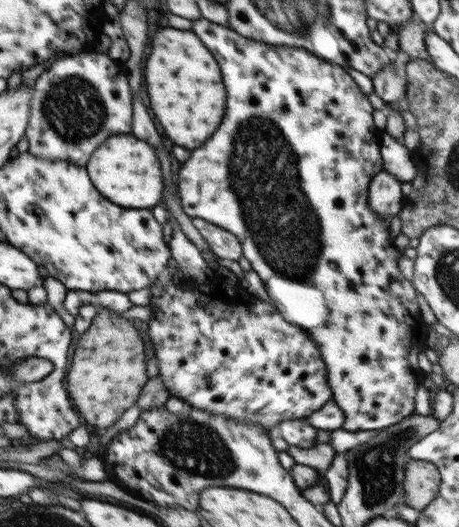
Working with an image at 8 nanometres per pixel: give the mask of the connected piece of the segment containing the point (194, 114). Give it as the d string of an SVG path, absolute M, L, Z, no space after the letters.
M164 27L152 38L152 50L146 60L146 90L156 120L164 126L168 138L192 151L206 142L224 116L226 90L220 68L208 48L194 31Z

